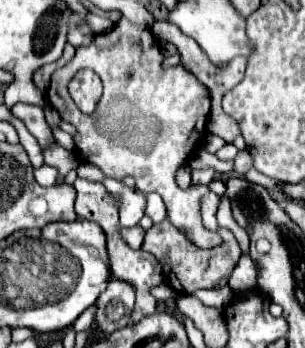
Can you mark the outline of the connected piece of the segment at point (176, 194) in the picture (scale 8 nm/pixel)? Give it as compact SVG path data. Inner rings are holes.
M122 18L110 32L98 34L92 44L76 48L74 58L52 74L46 96L62 120L76 126L78 134L74 136L74 142L82 160L96 164L106 176L116 180L132 176L136 188L144 194L160 194L170 222L176 228L186 228L196 246L214 248L216 244L222 244L222 240L216 232L204 228L200 216L200 202L210 190L204 186L180 190L174 180L176 170L196 150L206 132L210 94L208 88L204 88L204 84L182 66L164 70L162 58L164 56L152 32ZM82 68L94 70L104 84L104 94L94 114L82 114L66 88L70 78ZM190 134L192 144L188 144Z

